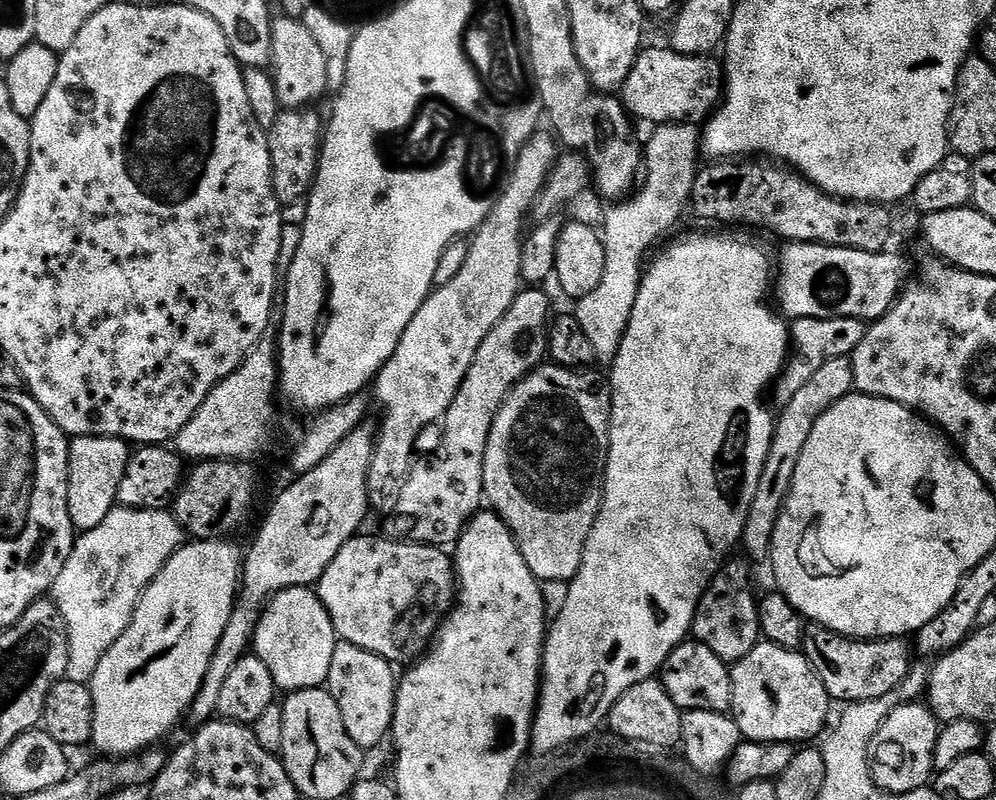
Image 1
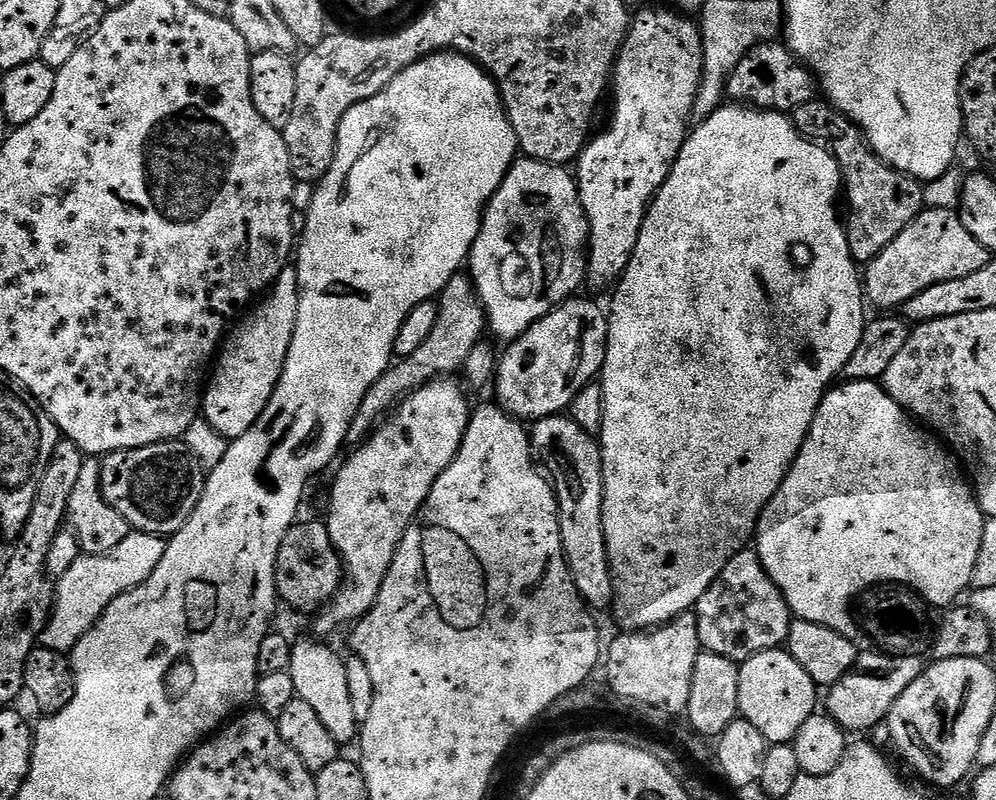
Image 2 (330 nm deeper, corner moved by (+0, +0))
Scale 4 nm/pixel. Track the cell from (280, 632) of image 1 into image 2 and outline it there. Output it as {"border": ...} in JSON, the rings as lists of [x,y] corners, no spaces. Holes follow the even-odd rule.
{"border":[[[296,640],[290,654],[288,673],[294,678],[296,698],[307,702],[314,709],[314,714],[322,721],[322,726],[330,730],[330,738],[341,746],[355,741],[358,736],[358,725],[354,718],[354,709],[350,702],[350,689],[346,686],[345,657],[339,656],[332,648],[319,644],[316,640]]]}

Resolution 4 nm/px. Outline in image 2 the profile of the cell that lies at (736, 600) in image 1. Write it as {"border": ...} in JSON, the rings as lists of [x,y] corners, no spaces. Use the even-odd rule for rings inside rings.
{"border":[[[745,550],[734,554],[726,566],[722,566],[722,574],[710,582],[710,590],[702,594],[702,598],[695,606],[696,621],[698,622],[698,638],[701,649],[705,652],[722,654],[722,658],[730,658],[736,664],[744,664],[763,652],[769,652],[781,647],[790,634],[793,614],[788,609],[786,598],[782,598],[782,590],[774,586],[770,574],[762,566],[760,556],[755,550]]]}

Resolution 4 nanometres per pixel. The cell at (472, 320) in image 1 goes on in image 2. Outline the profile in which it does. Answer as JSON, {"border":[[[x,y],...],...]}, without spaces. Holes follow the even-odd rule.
{"border":[[[452,378],[431,380],[417,392],[404,397],[372,435],[353,451],[357,452],[340,469],[335,469],[336,481],[332,484],[332,497],[328,500],[326,523],[328,536],[340,556],[342,583],[334,599],[315,617],[318,631],[332,632],[343,624],[359,622],[374,606],[378,590],[382,590],[382,582],[394,562],[394,554],[406,530],[419,516],[420,508],[426,502],[434,482],[438,482],[446,466],[454,462],[470,419],[469,397],[465,389],[454,381]]]}

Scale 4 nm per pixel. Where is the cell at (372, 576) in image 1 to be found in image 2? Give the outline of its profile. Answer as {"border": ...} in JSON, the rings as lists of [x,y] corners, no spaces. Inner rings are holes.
{"border":[[[312,520],[309,524],[297,522],[282,538],[276,559],[276,594],[300,612],[316,614],[336,596],[342,583],[340,556],[328,536],[327,523]]]}

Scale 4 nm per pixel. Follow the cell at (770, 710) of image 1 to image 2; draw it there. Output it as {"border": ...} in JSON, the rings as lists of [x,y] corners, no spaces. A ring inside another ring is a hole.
{"border":[[[783,647],[758,654],[740,665],[740,716],[761,731],[769,745],[786,744],[802,730],[802,722],[817,711],[818,685]]]}

